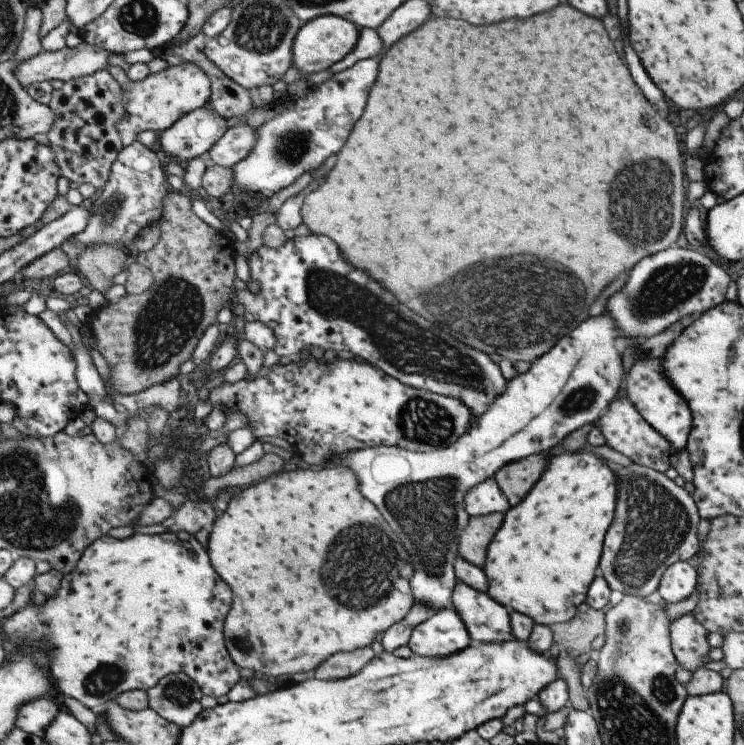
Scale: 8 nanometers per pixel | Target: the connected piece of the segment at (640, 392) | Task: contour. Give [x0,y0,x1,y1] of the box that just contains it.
[625,360,692,450]

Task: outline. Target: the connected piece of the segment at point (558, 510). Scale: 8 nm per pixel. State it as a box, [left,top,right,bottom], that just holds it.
[484,454,616,625]

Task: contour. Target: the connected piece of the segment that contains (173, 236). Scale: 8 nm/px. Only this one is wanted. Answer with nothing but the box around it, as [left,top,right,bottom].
[87,190,239,395]

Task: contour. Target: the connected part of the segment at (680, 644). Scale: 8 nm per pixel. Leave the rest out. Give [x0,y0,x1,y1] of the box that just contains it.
[668,613,711,673]

